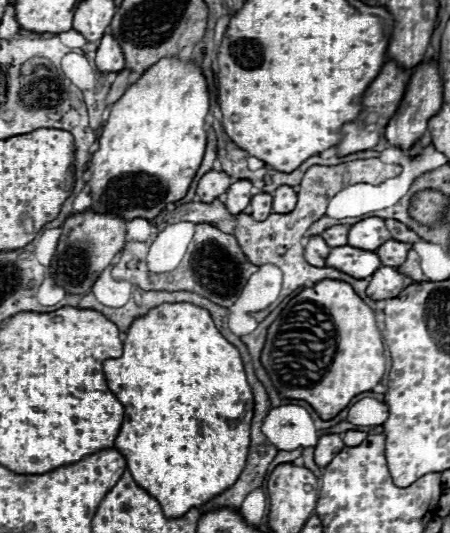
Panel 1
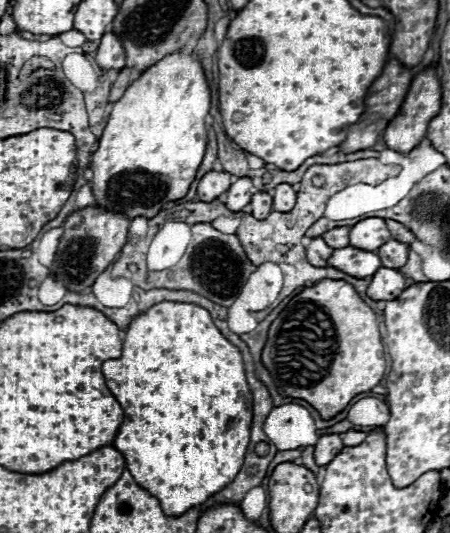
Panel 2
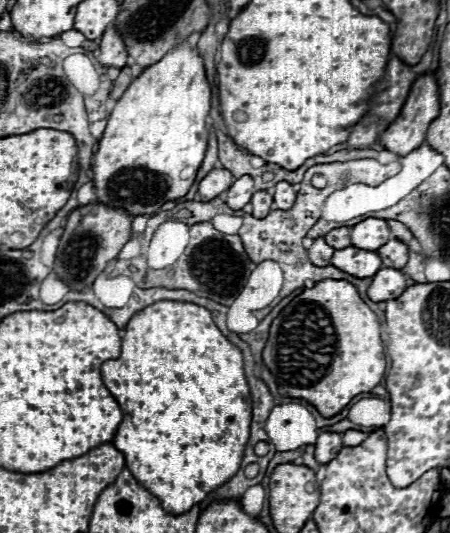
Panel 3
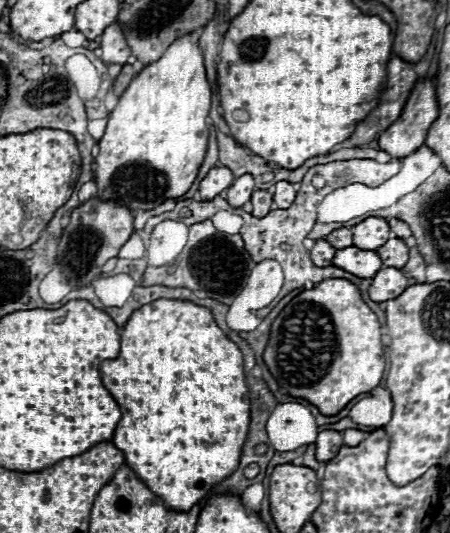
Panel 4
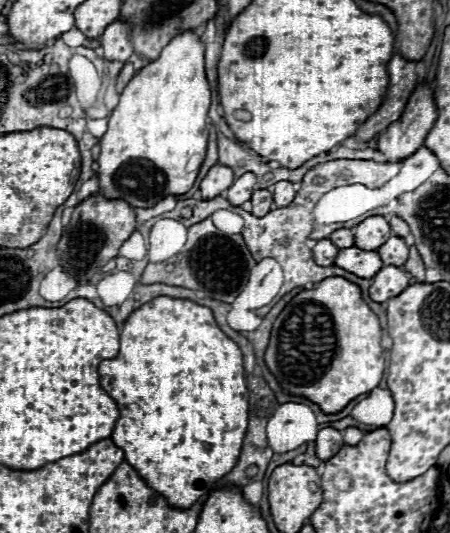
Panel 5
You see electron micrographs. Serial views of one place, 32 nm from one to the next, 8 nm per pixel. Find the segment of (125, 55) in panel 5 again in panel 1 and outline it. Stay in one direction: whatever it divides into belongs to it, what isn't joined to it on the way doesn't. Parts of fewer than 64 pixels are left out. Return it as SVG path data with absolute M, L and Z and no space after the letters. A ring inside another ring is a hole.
M106 34L100 40L98 52L96 52L96 68L102 74L124 70L124 54L120 52L120 46L116 44L116 40L110 34Z

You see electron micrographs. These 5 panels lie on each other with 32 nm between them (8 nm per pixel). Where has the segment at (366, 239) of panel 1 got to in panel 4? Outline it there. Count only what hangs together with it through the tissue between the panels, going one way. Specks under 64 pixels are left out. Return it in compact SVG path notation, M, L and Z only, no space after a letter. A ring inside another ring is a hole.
M366 218L354 226L354 244L362 250L375 251L390 238L390 228L384 218Z

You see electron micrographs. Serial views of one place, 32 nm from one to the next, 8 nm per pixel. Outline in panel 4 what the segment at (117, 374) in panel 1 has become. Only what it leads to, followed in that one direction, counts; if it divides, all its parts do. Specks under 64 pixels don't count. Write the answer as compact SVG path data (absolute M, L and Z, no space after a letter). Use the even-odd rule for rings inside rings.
M160 298L152 304L146 304L144 308L136 310L128 324L122 330L122 348L120 348L120 356L116 360L104 360L100 366L100 374L102 374L102 384L108 388L108 392L114 396L114 400L120 404L122 410L122 420L116 426L116 432L112 436L112 442L118 450L124 452L126 464L136 472L136 476L156 494L164 500L164 506L172 512L186 512L190 510L194 504L198 504L216 484L220 484L222 480L226 480L240 464L240 456L242 456L242 448L244 442L248 438L248 424L250 424L250 396L248 396L248 386L244 380L244 368L242 368L242 352L240 348L228 340L222 330L216 326L212 312L204 306L198 306L194 302L186 302L186 300L168 300L168 298Z

